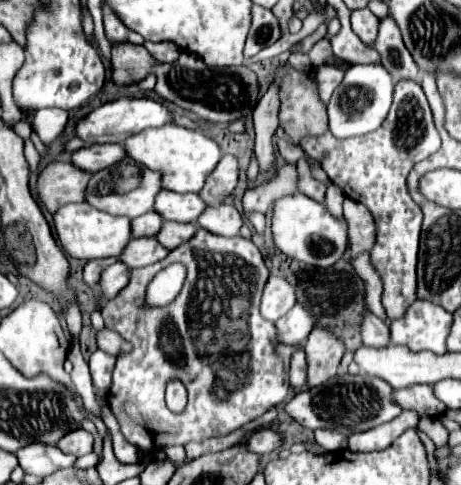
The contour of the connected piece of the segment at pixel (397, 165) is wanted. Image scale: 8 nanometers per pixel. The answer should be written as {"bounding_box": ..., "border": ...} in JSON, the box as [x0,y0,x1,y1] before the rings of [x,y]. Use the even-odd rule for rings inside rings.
{"bounding_box":[301,79,441,321],"border":[[[409,79],[395,85],[393,105],[381,129],[345,141],[337,141],[331,133],[325,133],[321,137],[305,139],[301,147],[313,159],[319,159],[323,153],[327,153],[321,163],[327,177],[343,189],[345,197],[363,203],[371,211],[377,225],[371,261],[383,279],[383,307],[391,321],[401,319],[409,305],[417,299],[415,267],[423,219],[419,205],[409,197],[405,179],[415,163],[427,159],[441,147],[441,137],[435,129],[433,115],[421,85]]]}

